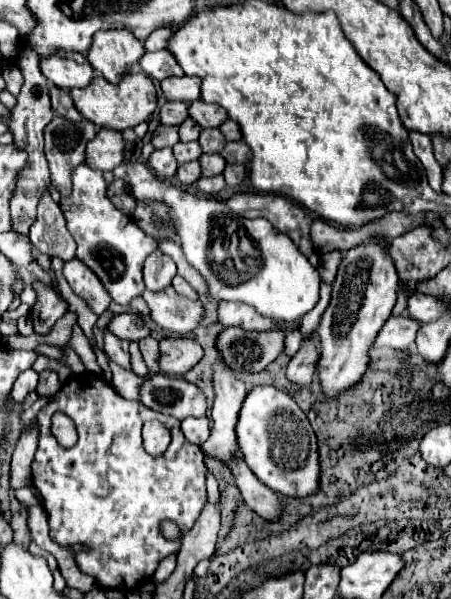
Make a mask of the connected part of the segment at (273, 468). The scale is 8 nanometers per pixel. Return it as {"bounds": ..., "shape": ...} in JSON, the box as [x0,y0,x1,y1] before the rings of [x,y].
{"bounds":[236,385,318,497],"shape":[[[256,385],[244,397],[236,423],[238,449],[252,473],[272,491],[284,497],[308,497],[318,489],[316,435],[294,399],[272,385]]]}

